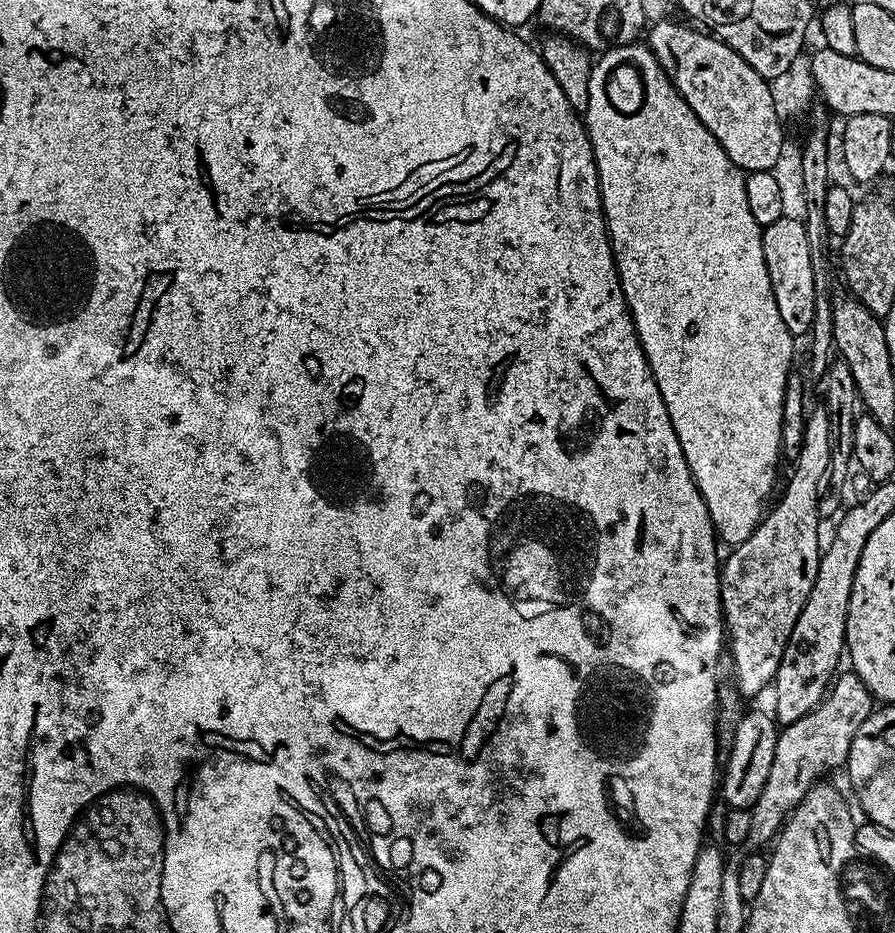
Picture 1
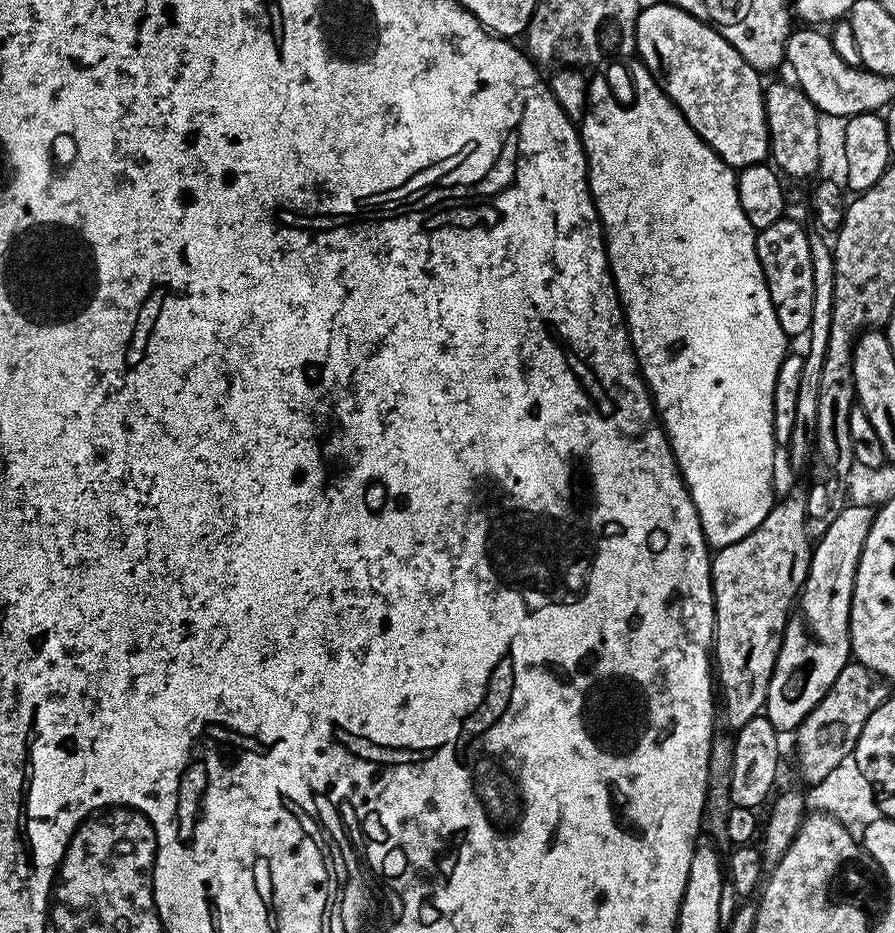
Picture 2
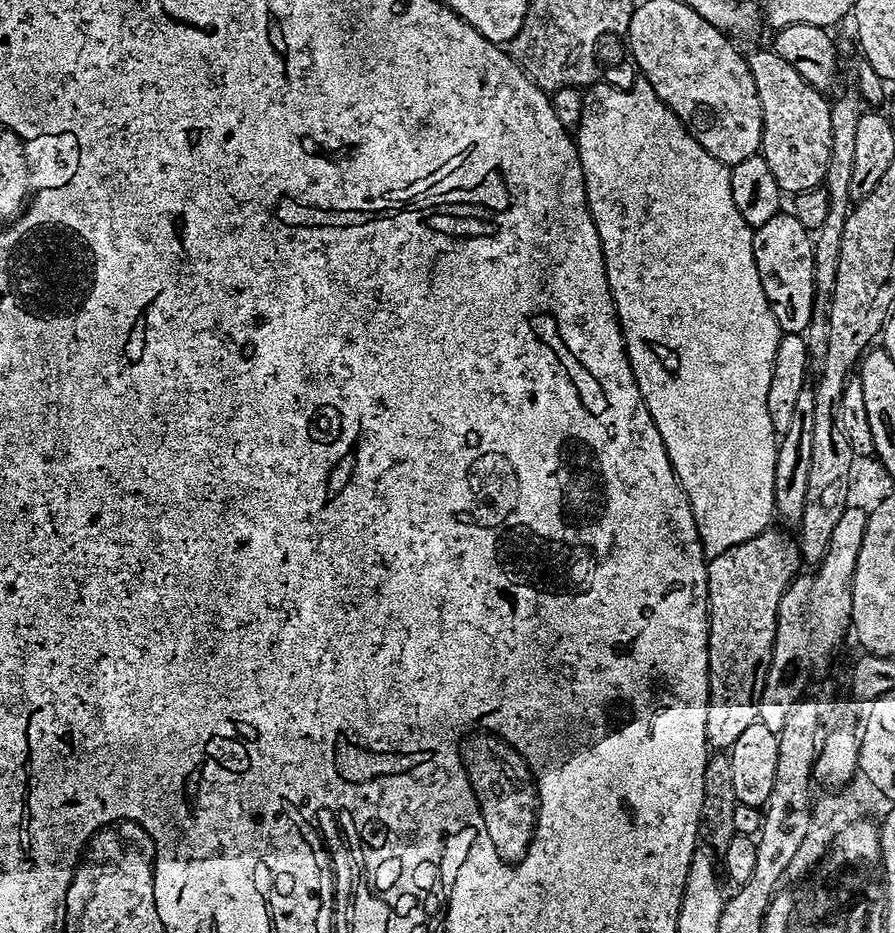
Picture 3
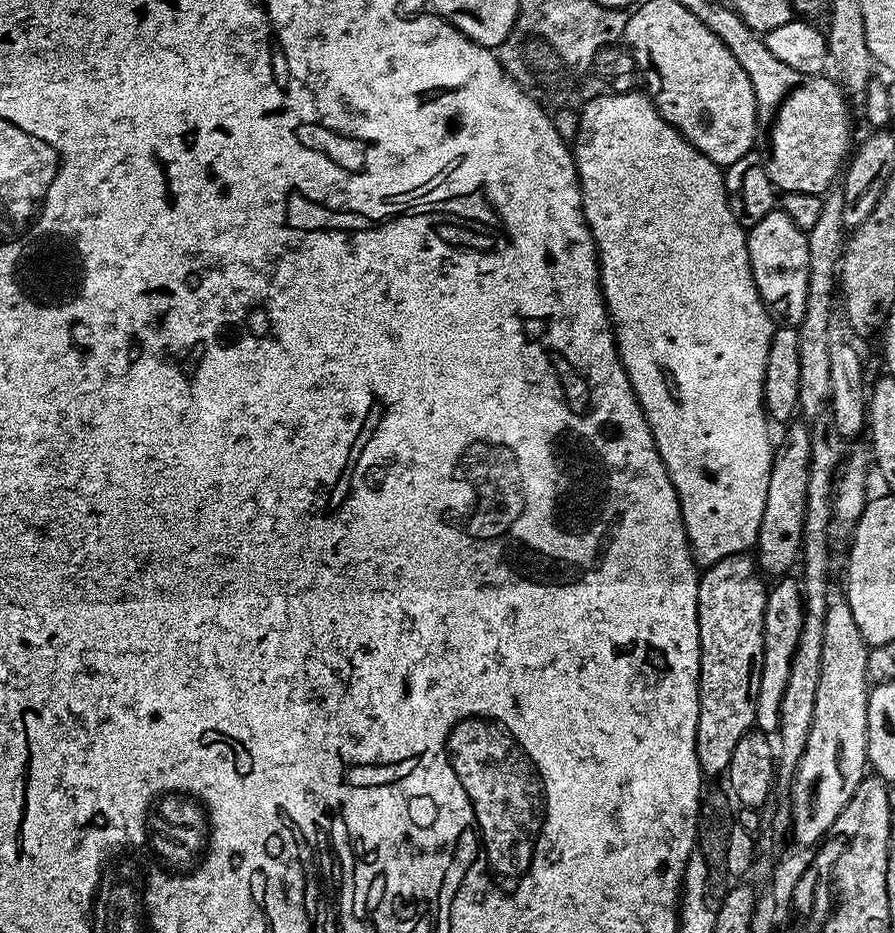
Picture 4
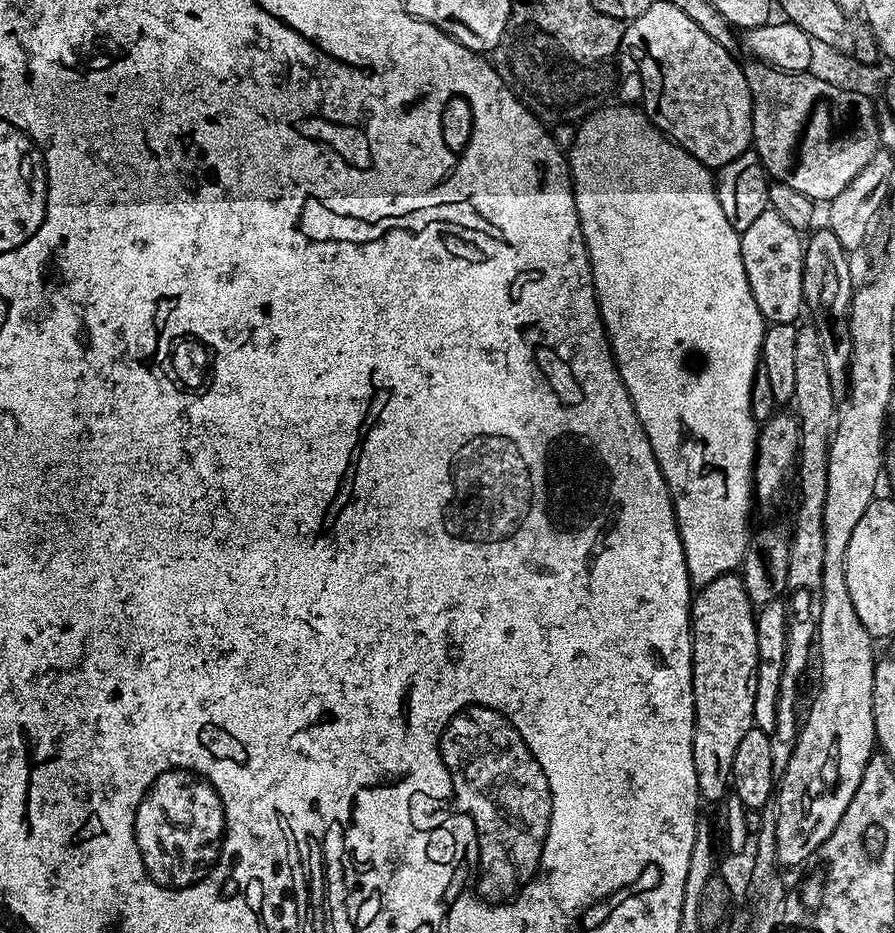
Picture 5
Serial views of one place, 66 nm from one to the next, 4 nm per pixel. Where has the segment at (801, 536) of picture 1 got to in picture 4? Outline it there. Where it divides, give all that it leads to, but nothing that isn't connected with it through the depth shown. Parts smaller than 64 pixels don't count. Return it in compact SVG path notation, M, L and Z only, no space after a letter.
M751 555L727 556L700 572L700 709L696 753L705 777L727 773L734 746L756 722L756 699L764 665L764 611L769 589Z

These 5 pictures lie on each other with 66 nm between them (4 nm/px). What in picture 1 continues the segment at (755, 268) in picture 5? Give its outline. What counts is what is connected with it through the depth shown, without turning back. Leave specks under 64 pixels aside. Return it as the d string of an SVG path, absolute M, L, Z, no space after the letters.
M778 218L762 228L762 258L766 258L766 274L770 274L770 286L774 290L774 303L786 330L793 338L811 333L816 305L816 287L814 286L814 262L810 254L810 238L805 221L794 218Z

